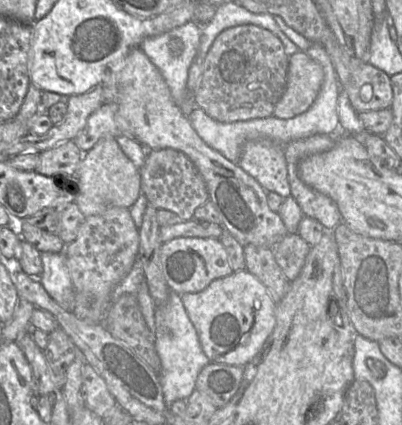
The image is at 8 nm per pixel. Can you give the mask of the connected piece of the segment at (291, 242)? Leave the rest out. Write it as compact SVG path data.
M291 233L274 247L275 259L290 282L299 276L311 247L299 234Z

